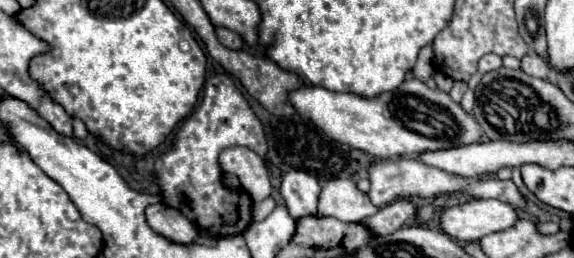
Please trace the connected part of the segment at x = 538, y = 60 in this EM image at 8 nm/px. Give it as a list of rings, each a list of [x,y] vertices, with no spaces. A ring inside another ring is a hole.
[[[528,53],[520,61],[522,61],[524,73],[528,73],[532,77],[540,77],[540,79],[550,79],[550,67],[548,67],[544,57],[540,57],[536,53]]]

